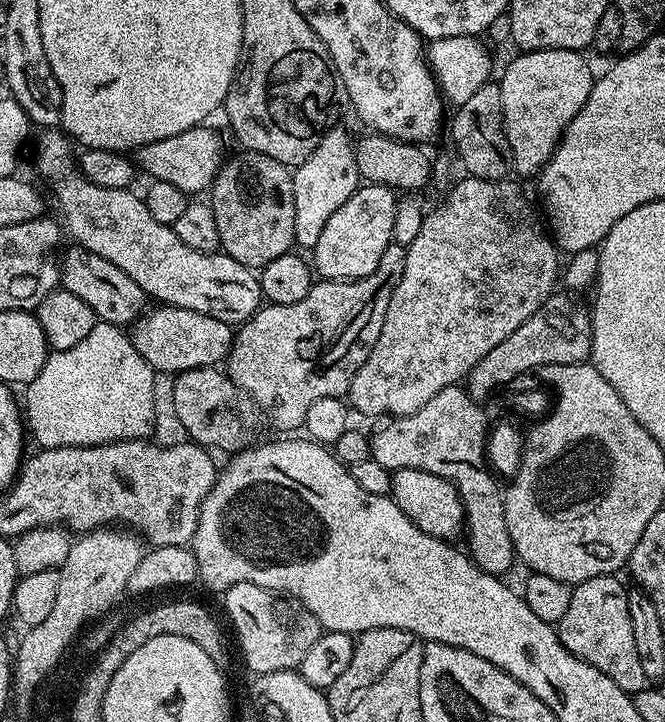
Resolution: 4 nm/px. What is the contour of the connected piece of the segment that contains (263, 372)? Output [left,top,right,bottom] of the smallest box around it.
[226,242,407,429]

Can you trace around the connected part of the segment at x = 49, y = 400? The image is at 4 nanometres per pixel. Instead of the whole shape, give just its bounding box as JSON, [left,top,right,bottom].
[24,321,156,448]

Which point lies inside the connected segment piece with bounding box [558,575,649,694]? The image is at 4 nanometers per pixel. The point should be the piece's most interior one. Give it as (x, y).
(596, 628)

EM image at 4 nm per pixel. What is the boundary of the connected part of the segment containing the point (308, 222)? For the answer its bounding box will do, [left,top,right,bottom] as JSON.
[292,126,362,250]

